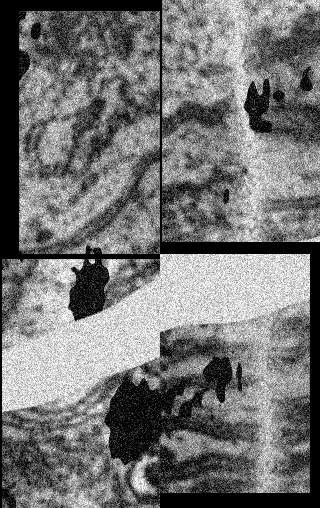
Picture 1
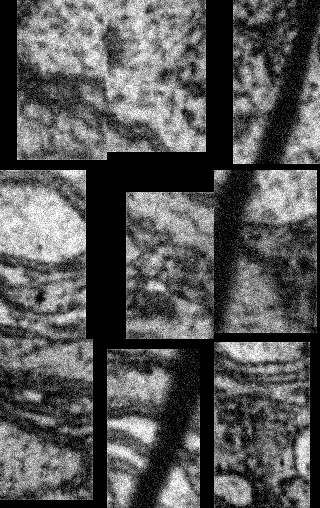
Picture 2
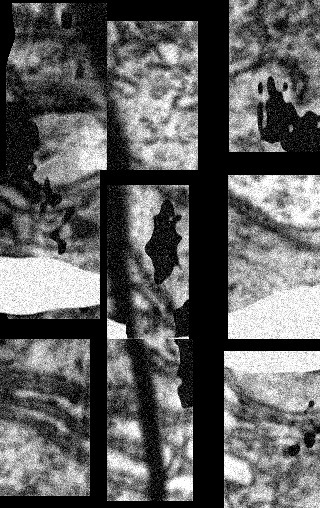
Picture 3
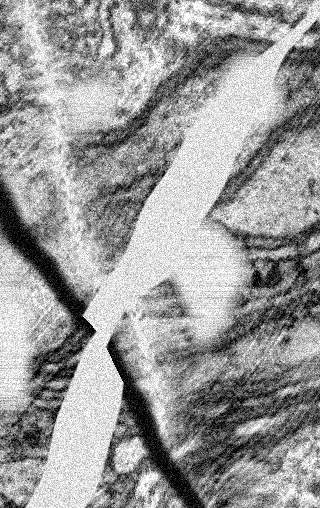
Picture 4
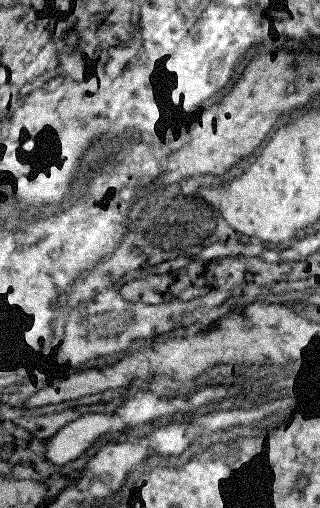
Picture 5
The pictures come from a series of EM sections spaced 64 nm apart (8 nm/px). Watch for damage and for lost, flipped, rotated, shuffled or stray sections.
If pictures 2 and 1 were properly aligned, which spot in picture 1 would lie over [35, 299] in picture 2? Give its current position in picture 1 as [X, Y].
[284, 235]

